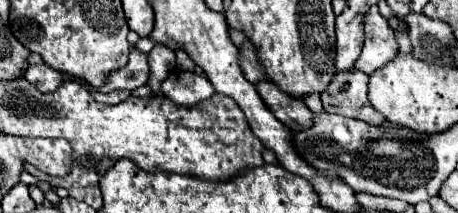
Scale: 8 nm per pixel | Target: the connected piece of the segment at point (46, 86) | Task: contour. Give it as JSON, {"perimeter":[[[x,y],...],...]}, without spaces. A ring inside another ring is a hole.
{"perimeter":[[[45,63],[43,65],[29,65],[27,71],[23,73],[23,77],[29,83],[33,83],[35,87],[39,87],[39,91],[43,91],[43,93],[51,93],[63,83],[63,73],[47,67]]]}

